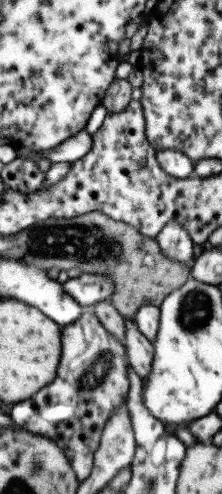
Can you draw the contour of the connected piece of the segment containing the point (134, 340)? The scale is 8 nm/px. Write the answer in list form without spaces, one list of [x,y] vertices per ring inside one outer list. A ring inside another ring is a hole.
[[[124,318],[125,348],[128,364],[146,381],[147,375],[151,372],[151,363],[154,357],[153,343],[138,329],[133,319]]]

